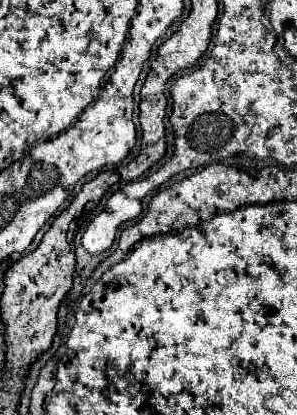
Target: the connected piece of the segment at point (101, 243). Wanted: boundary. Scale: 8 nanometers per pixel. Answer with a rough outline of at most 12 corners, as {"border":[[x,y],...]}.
{"border":[[114,192],[86,226],[82,246],[90,254],[108,250],[122,222],[142,212],[138,200]]}

